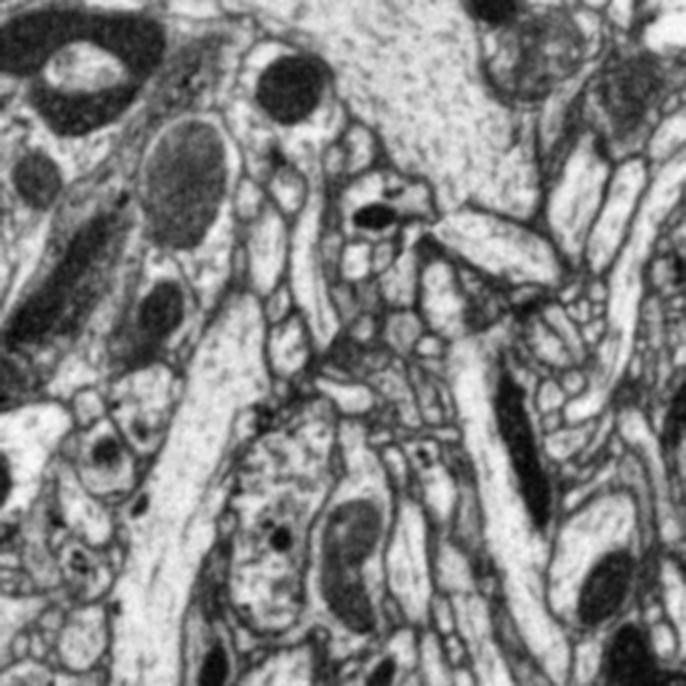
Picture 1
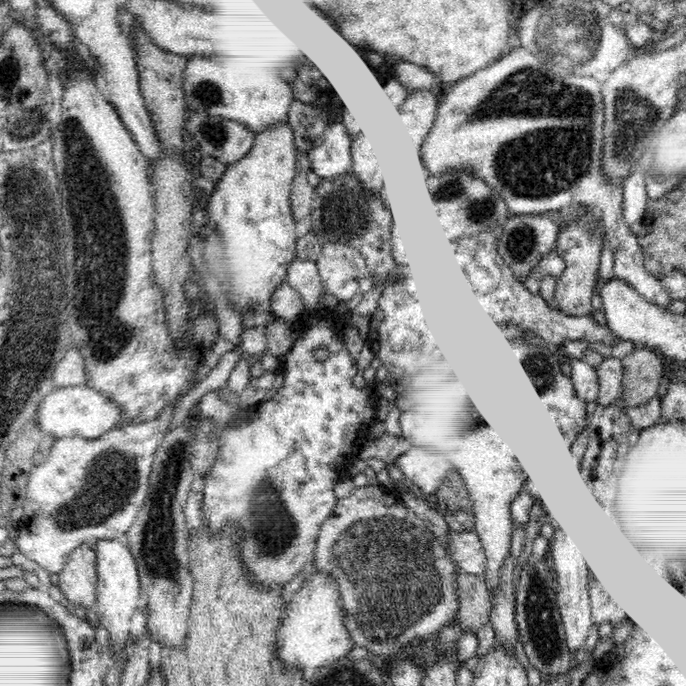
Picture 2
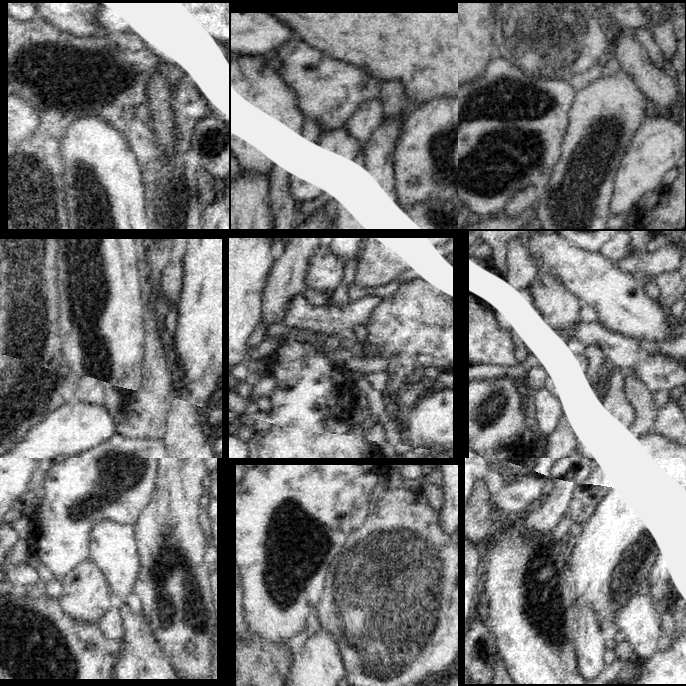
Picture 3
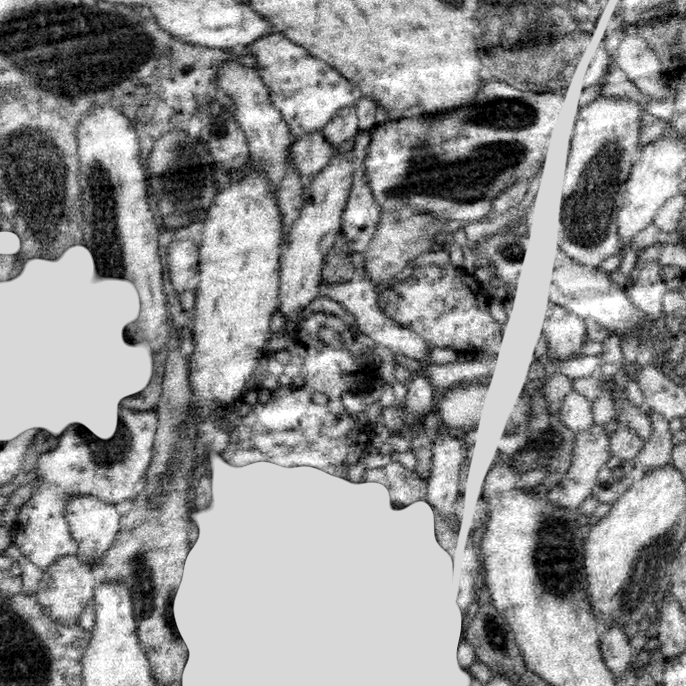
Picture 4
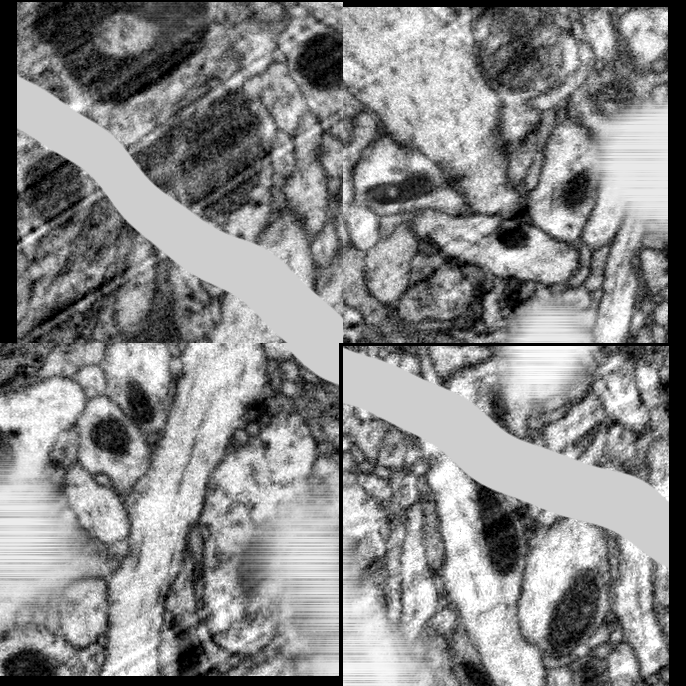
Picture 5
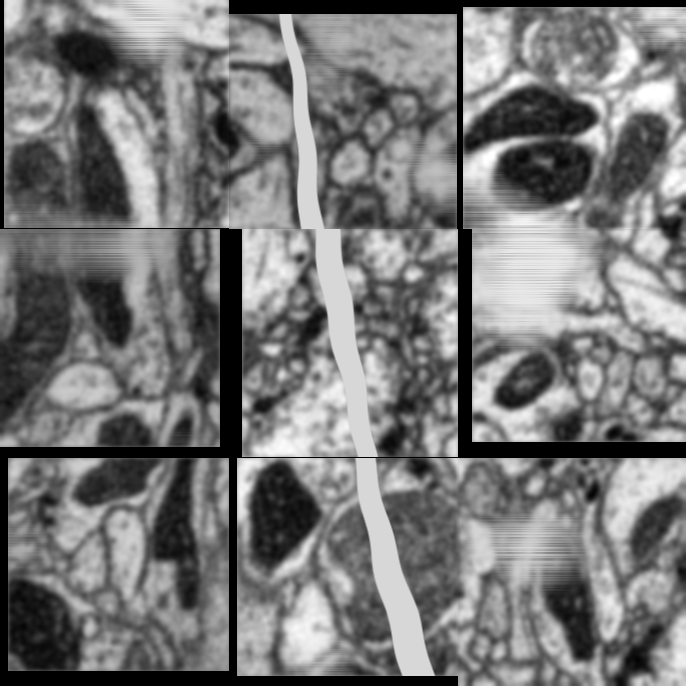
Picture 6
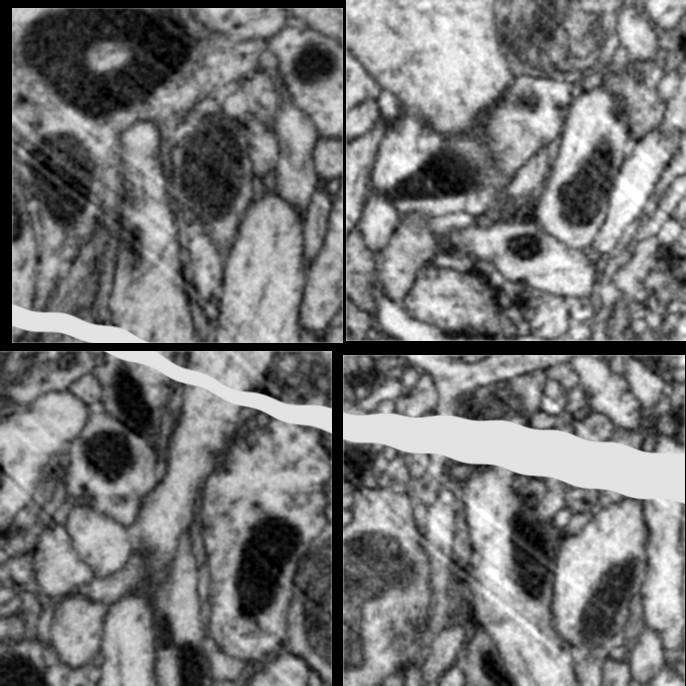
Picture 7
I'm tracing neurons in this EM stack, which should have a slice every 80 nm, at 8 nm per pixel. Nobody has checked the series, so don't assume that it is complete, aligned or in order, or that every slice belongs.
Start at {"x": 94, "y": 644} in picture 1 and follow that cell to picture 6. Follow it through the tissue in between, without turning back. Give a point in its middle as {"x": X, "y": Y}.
{"x": 88, "y": 569}

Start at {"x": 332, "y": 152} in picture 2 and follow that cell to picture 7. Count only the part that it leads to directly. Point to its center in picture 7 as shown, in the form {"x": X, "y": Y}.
{"x": 331, "y": 157}

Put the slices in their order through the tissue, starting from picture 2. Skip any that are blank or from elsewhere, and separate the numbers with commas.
2, 6, 3, 4, 7, 5, 1

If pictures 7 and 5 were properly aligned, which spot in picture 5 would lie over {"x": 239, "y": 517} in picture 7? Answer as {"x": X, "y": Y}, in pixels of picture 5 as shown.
{"x": 236, "y": 510}

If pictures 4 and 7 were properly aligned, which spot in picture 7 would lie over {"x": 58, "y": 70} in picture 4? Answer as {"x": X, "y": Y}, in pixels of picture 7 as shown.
{"x": 92, "y": 79}

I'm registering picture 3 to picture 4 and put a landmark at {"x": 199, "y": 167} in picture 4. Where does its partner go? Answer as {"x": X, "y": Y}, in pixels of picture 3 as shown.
{"x": 193, "y": 185}

